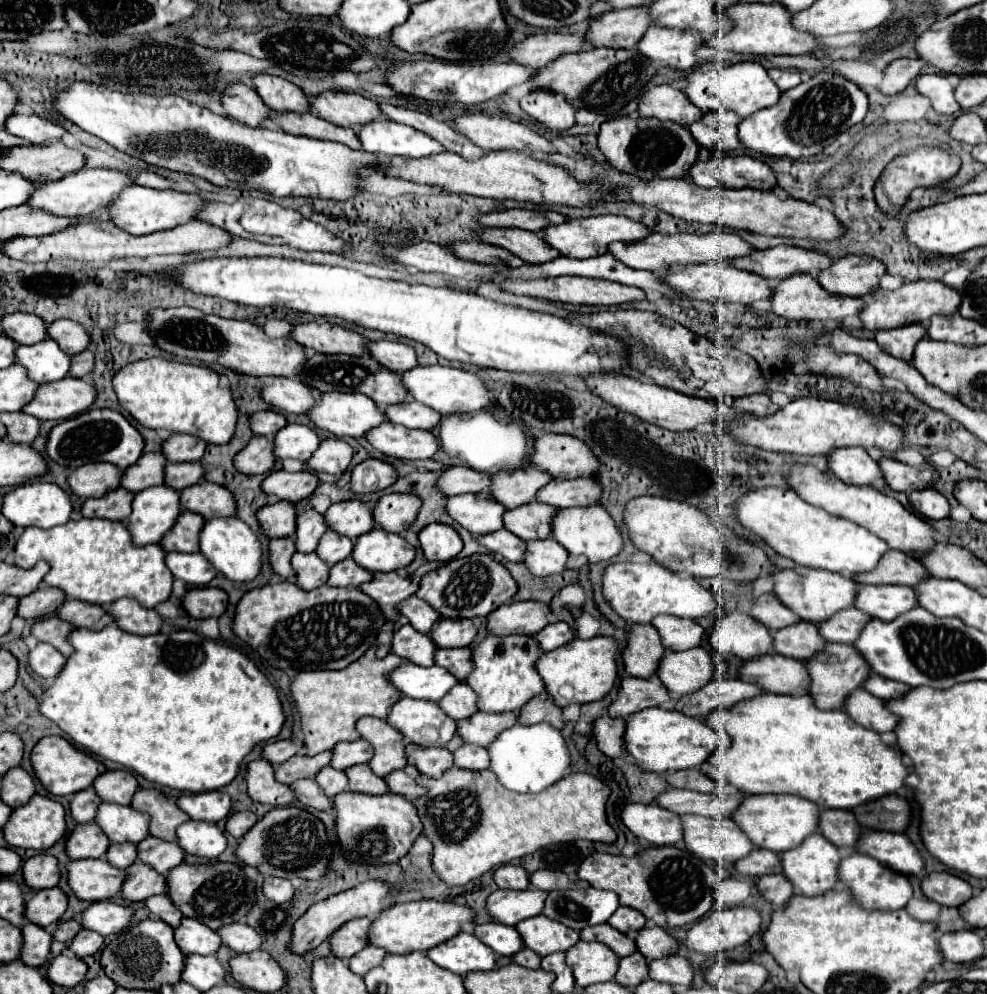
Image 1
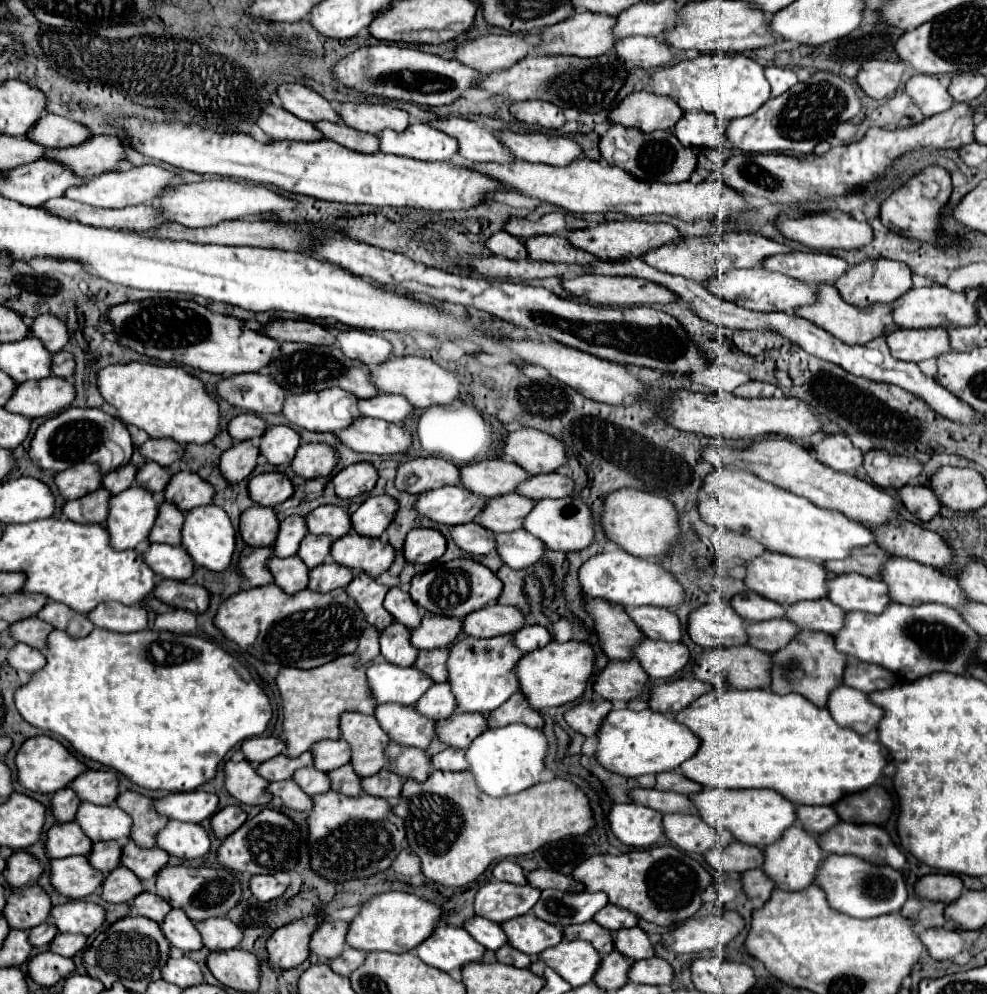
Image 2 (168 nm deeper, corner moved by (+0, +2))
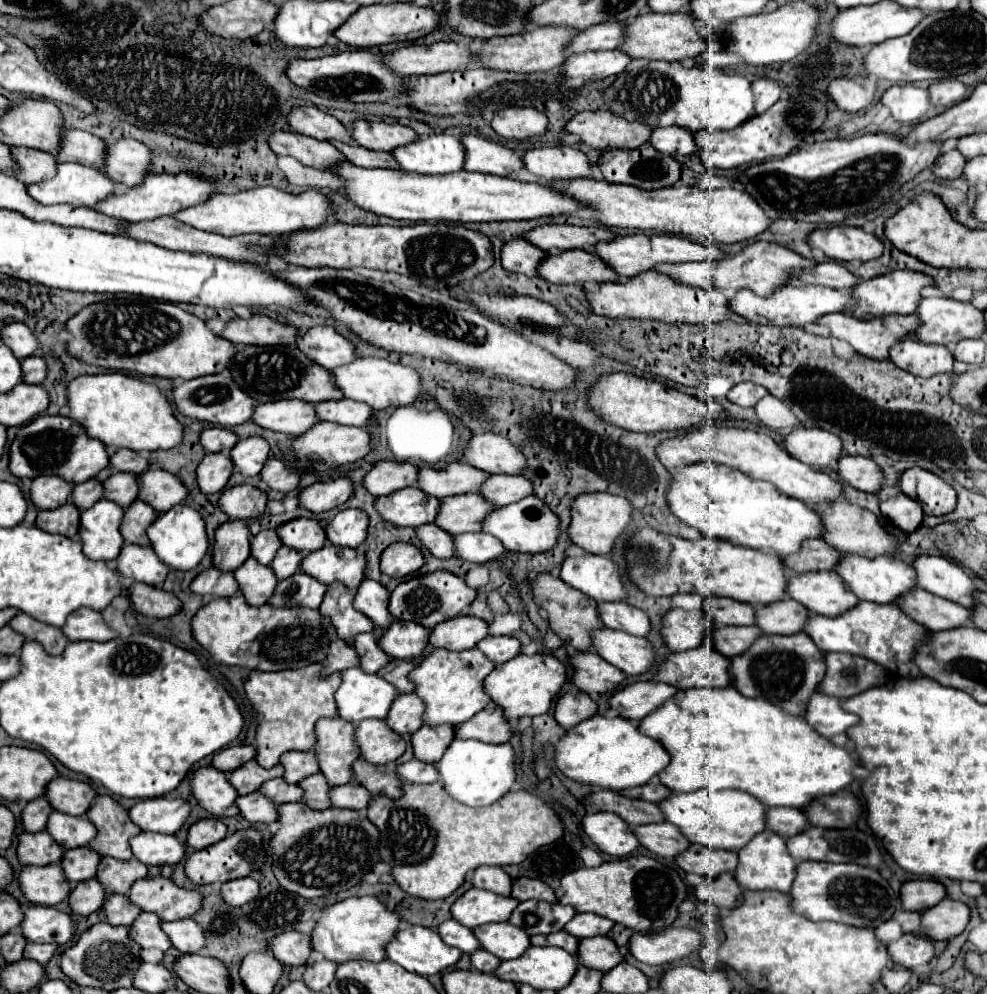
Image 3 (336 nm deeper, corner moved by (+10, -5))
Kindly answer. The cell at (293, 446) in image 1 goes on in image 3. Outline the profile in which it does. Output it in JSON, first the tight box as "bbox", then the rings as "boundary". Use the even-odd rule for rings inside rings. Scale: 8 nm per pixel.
{"bbox":[230,436,270,476],"boundary":[[[258,436],[244,438],[232,448],[230,456],[234,466],[238,466],[244,476],[256,476],[270,456],[270,444]]]}

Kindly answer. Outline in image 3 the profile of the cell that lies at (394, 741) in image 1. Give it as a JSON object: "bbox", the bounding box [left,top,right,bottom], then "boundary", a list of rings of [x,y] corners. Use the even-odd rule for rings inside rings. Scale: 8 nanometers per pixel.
{"bbox":[316,718,360,786],"boundary":[[[322,718],[316,722],[316,756],[320,772],[332,786],[348,784],[354,778],[352,764],[360,758],[354,738],[356,726],[344,718]]]}

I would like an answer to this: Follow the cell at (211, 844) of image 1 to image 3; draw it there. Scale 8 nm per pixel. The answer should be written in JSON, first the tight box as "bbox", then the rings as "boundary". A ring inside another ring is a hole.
{"bbox":[130,832,186,866],"boundary":[[[142,832],[130,840],[134,858],[148,866],[174,866],[182,862],[186,846],[174,834]]]}

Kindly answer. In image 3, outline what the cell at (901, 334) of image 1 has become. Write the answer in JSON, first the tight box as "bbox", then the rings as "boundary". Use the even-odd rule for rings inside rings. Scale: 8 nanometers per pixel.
{"bbox":[888,338,952,376],"boundary":[[[906,338],[890,348],[888,360],[914,376],[934,376],[940,372],[952,372],[952,352],[946,346],[924,344],[916,338]]]}

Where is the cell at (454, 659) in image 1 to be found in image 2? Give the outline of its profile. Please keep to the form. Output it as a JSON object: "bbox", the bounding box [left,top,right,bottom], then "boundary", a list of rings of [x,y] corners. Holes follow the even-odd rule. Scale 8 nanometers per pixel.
{"bbox":[412,649,448,683],"boundary":[[[432,649],[432,651],[420,651],[418,659],[414,661],[412,667],[418,667],[418,671],[426,671],[434,683],[442,683],[448,673],[446,673],[446,659],[448,659],[448,649]]]}

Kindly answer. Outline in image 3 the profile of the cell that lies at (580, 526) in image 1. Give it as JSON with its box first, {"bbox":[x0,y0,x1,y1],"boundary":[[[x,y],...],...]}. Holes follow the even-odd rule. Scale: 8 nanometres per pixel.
{"bbox":[484,496,560,554],"boundary":[[[528,496],[520,502],[496,508],[492,514],[488,514],[488,518],[484,520],[484,532],[500,538],[500,542],[508,550],[540,554],[552,550],[558,544],[560,518],[544,502],[540,502],[538,496]]]}

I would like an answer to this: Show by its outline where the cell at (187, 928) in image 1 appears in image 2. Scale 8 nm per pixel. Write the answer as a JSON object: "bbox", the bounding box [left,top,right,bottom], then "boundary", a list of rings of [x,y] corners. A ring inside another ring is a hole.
{"bbox":[160,909,202,951],"boundary":[[[170,909],[166,919],[160,923],[160,929],[170,945],[182,951],[196,951],[202,949],[202,937],[196,931],[194,923],[186,917],[186,913],[178,909]]]}

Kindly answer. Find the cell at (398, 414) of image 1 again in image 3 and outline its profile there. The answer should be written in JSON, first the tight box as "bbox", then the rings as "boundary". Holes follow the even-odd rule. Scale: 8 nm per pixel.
{"bbox":[316,400,374,426],"boundary":[[[328,400],[316,406],[322,420],[336,422],[336,424],[348,424],[348,426],[368,426],[368,422],[374,416],[374,408],[356,400]]]}

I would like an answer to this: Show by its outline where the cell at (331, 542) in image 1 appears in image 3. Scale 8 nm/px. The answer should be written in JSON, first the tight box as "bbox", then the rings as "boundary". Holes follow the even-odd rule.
{"bbox":[270,546,304,580],"boundary":[[[282,546],[280,552],[276,554],[276,558],[270,562],[270,566],[272,566],[272,570],[276,570],[278,580],[284,580],[284,578],[294,576],[300,570],[302,558],[304,558],[304,554],[300,550],[290,548],[290,546]]]}

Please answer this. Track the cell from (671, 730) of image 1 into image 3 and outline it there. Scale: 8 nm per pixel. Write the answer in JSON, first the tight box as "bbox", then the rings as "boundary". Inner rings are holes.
{"bbox":[556,716,668,790],"boundary":[[[592,716],[590,720],[584,720],[572,730],[568,730],[556,748],[556,766],[568,778],[606,790],[642,786],[654,776],[658,776],[668,764],[668,750],[658,740],[642,734],[632,720],[622,716]]]}

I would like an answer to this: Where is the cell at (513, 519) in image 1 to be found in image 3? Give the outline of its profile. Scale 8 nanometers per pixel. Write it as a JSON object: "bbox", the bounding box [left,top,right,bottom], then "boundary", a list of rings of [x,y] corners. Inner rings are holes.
{"bbox":[436,494,494,536],"boundary":[[[464,494],[440,500],[440,518],[436,524],[452,536],[464,532],[480,532],[482,520],[494,510],[494,506],[482,494]]]}

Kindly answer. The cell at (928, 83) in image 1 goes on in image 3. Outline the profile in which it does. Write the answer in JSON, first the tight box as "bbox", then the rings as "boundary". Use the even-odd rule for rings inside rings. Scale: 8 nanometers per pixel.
{"bbox":[882,84,932,122],"boundary":[[[896,84],[890,86],[882,100],[892,112],[892,116],[898,122],[922,122],[928,118],[928,112],[932,110],[932,100],[928,96],[928,90],[920,84]]]}

